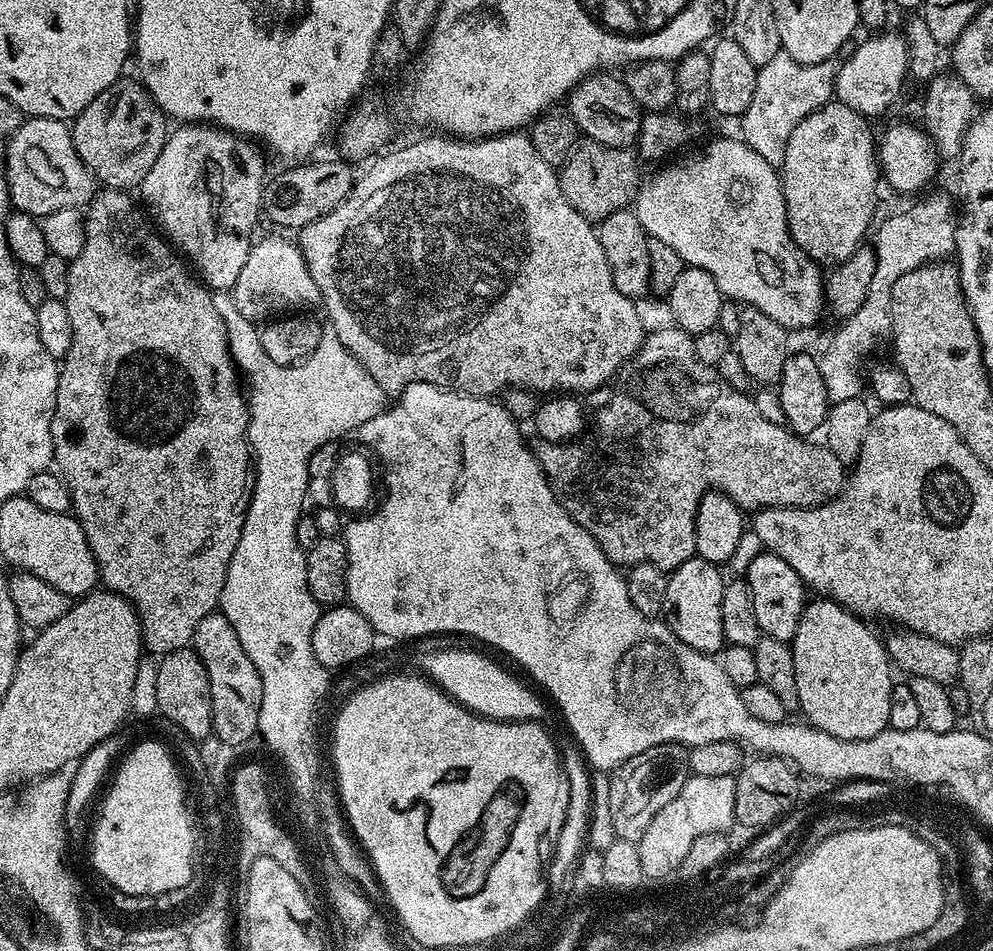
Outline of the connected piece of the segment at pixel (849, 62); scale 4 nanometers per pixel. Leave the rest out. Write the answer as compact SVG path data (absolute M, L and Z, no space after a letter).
M889 30L869 36L835 71L833 93L842 105L849 106L865 118L886 111L907 79L908 45L905 37Z

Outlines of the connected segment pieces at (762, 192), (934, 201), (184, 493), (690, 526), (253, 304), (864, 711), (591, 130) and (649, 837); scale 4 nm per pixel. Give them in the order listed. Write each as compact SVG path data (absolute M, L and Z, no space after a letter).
M736 138L736 140L712 140L705 146L704 152L696 152L693 156L686 157L685 160L675 160L668 162L673 162L673 164L665 163L663 166L660 166L665 166L665 168L658 169L649 180L647 177L639 185L634 197L636 217L638 222L642 222L642 226L647 230L649 237L653 240L666 242L666 246L670 246L670 250L674 250L674 254L678 254L684 259L685 265L706 270L706 274L710 274L714 278L714 282L718 282L718 290L727 299L737 301L741 305L750 308L762 310L768 318L774 318L774 322L778 322L783 328L795 330L795 328L810 327L819 318L820 311L823 313L826 308L825 277L822 275L821 265L817 264L811 256L807 256L796 245L792 235L788 233L788 215L786 214L784 185L781 173L740 138Z
M944 192L927 196L920 198L925 200L910 205L901 216L886 217L884 225L875 229L876 265L866 302L862 302L862 306L858 306L858 310L854 310L854 314L841 323L844 325L829 338L824 353L818 356L818 370L822 370L822 382L826 382L826 394L832 404L847 402L849 398L861 398L863 388L865 391L865 377L864 380L860 377L860 359L875 342L876 336L882 335L889 327L894 282L898 282L902 274L910 274L910 270L951 257L955 253L957 201L955 204Z
M101 187L84 212L86 246L82 246L82 254L69 263L68 296L63 300L70 314L72 337L70 350L60 364L56 409L52 419L52 447L58 475L68 488L71 511L82 526L86 542L96 559L99 583L107 591L116 592L132 603L136 617L140 619L143 647L147 651L149 648L153 652L149 653L159 658L179 648L189 647L198 622L219 609L230 558L238 546L238 538L242 538L244 514L254 487L254 457L246 439L250 404L245 393L244 396L240 393L240 384L236 381L238 369L228 348L226 326L222 318L218 318L218 309L214 307L212 292L193 275L177 249L149 223L137 201L128 196L131 195L119 188Z
M667 326L657 332L649 331L644 337L642 347L632 355L631 360L624 365L619 373L620 389L612 396L612 401L601 410L592 424L592 448L588 444L579 442L547 443L540 442L535 445L536 459L540 461L544 473L548 475L550 486L558 498L558 502L598 542L602 554L617 566L631 566L634 564L653 564L664 573L671 573L672 569L682 566L690 557L696 555L696 511L698 502L707 492L725 492L741 510L759 510L761 508L814 508L818 504L824 504L832 500L844 486L846 479L846 465L823 443L811 444L811 439L797 436L784 424L775 424L762 418L758 411L755 399L748 392L739 392L730 386L716 373L715 367L698 358L694 354L692 345L693 337L681 328Z
M257 239L246 258L246 266L242 266L242 274L238 274L238 282L230 291L238 310L253 322L264 322L293 310L308 310L311 304L321 303L320 291L314 286L314 278L310 278L299 247L288 240Z
M816 598L805 603L804 612L800 615L798 622L798 630L796 636L791 640L792 653L794 654L794 678L798 681L798 702L800 703L799 711L804 712L803 719L812 727L822 730L826 734L830 734L834 738L842 738L843 740L861 740L862 738L874 738L874 734L884 731L888 727L888 719L890 718L890 694L894 683L893 665L890 663L888 654L885 652L885 641L879 636L876 637L861 617L855 616L854 613L843 608L842 605L836 604L833 600L827 598Z
M600 70L585 76L566 97L566 111L574 118L577 129L587 139L611 148L628 148L637 143L642 109L634 102L630 90L619 75Z
M689 775L682 790L674 794L674 802L666 802L666 806L662 806L658 814L654 814L654 822L650 822L646 834L642 834L638 845L642 850L641 866L648 868L651 875L661 875L664 871L670 870L673 863L680 860L682 854L690 854L690 846L694 846L694 842L702 838L702 834L727 833L728 827L733 827L736 819L735 789L735 775L718 778Z

